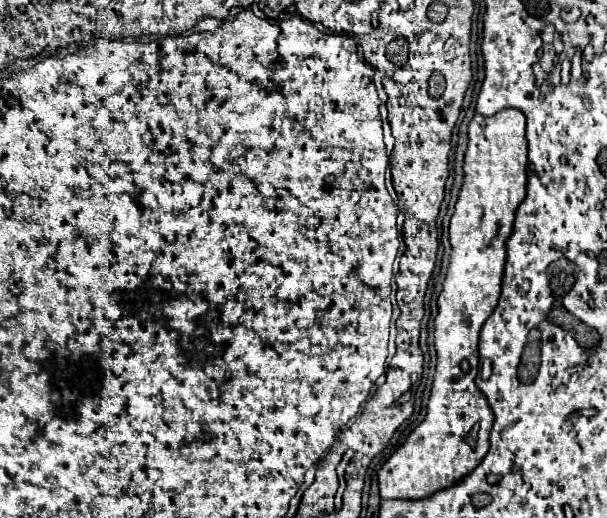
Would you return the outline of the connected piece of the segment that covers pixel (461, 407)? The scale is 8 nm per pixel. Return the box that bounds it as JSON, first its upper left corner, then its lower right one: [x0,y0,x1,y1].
[377,109,525,499]

